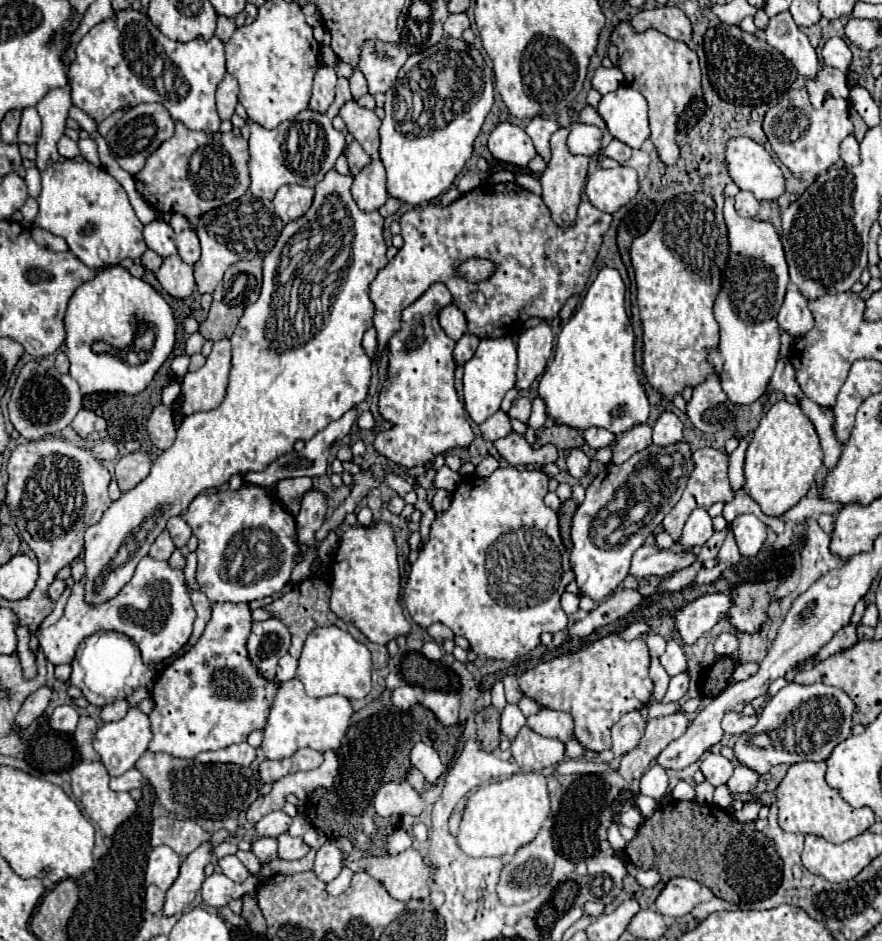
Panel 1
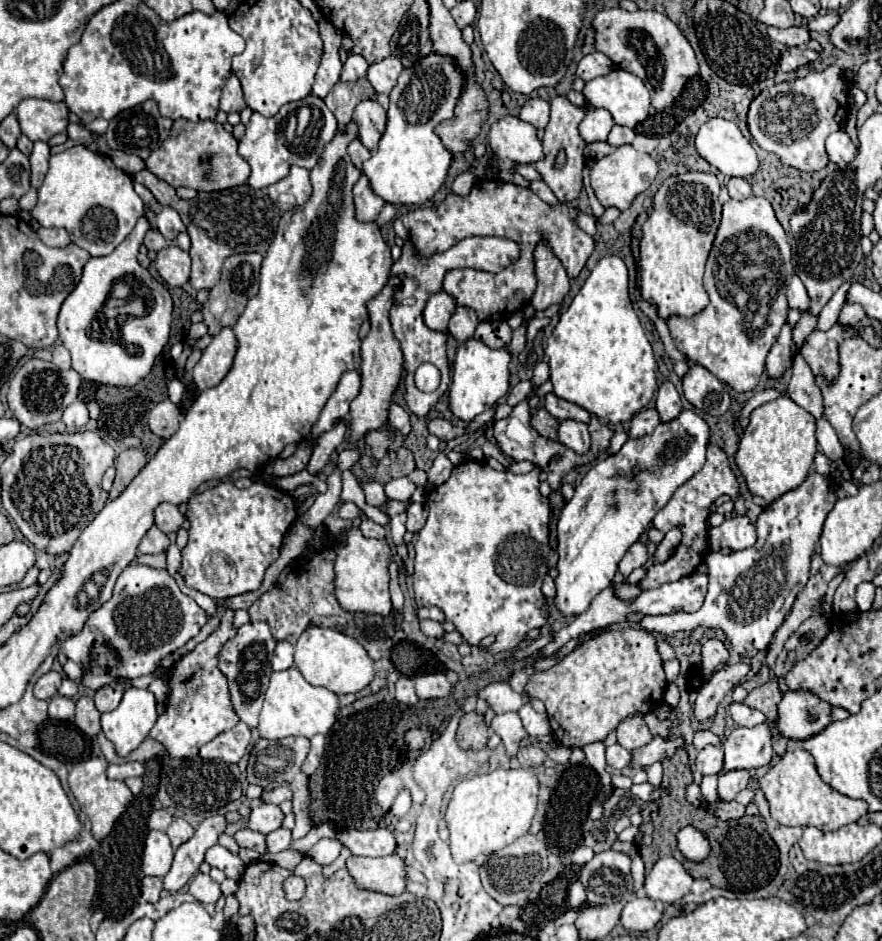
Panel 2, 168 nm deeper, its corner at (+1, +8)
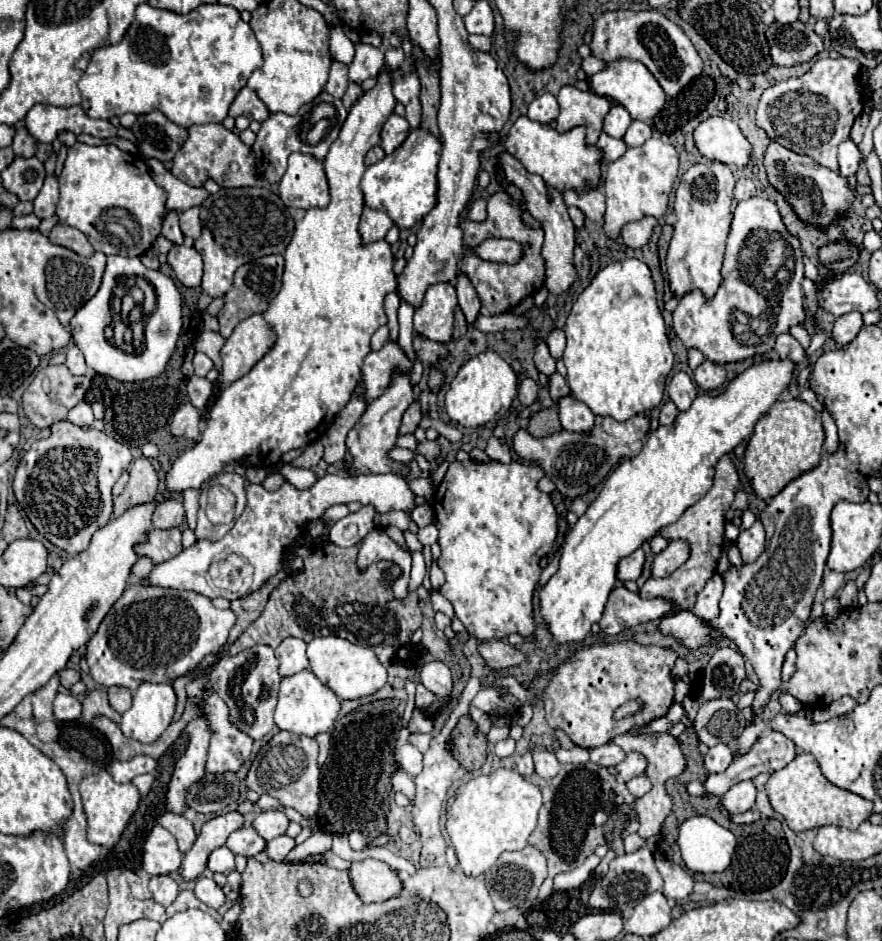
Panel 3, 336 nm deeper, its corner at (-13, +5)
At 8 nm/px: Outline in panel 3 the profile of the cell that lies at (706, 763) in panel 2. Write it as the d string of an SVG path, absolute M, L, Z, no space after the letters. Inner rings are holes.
M718 744L714 748L708 750L708 754L704 756L704 766L708 772L724 772L734 760L732 750L726 744Z

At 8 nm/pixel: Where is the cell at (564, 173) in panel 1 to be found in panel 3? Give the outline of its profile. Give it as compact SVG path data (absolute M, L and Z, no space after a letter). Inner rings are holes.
M564 86L558 94L560 116L556 118L556 130L568 132L574 126L586 128L586 146L594 146L602 132L602 120L610 110L610 100L594 92L582 92L574 86Z

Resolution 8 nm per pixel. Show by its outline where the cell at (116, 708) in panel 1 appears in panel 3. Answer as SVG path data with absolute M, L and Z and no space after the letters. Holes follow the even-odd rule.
M112 686L108 688L108 700L118 714L124 714L132 706L132 692L122 686Z

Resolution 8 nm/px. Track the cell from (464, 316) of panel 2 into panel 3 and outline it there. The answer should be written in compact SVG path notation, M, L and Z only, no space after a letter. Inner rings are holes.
M458 274L456 294L458 294L458 304L460 304L460 308L466 316L466 322L470 326L474 326L474 322L480 316L480 300L478 300L478 294L476 294L474 286L470 284L470 280L464 274Z

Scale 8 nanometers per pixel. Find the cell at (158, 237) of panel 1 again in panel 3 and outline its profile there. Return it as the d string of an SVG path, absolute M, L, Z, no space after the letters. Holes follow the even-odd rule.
M196 206L196 208L190 208L190 210L186 210L186 212L180 214L182 234L184 234L184 236L190 236L190 238L194 238L194 240L200 236L200 228L202 228L198 214L200 214L200 208L198 208L198 206Z

